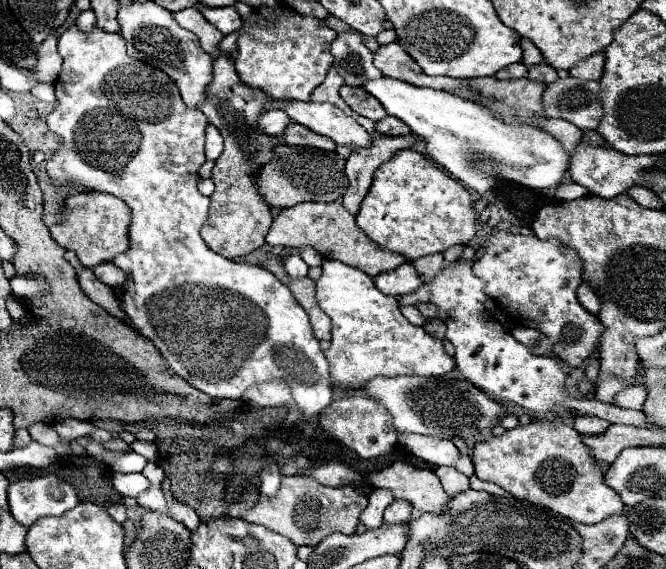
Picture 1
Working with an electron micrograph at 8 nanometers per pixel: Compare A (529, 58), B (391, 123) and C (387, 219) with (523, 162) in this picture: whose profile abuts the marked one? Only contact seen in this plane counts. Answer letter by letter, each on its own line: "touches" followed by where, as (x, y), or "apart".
A: apart
B: touches (401, 121)
C: touches (449, 173)

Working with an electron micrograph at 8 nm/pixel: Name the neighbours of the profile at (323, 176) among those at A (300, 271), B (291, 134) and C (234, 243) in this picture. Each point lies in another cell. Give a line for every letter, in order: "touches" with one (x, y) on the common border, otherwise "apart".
A: apart
B: touches (306, 147)
C: touches (259, 172)

